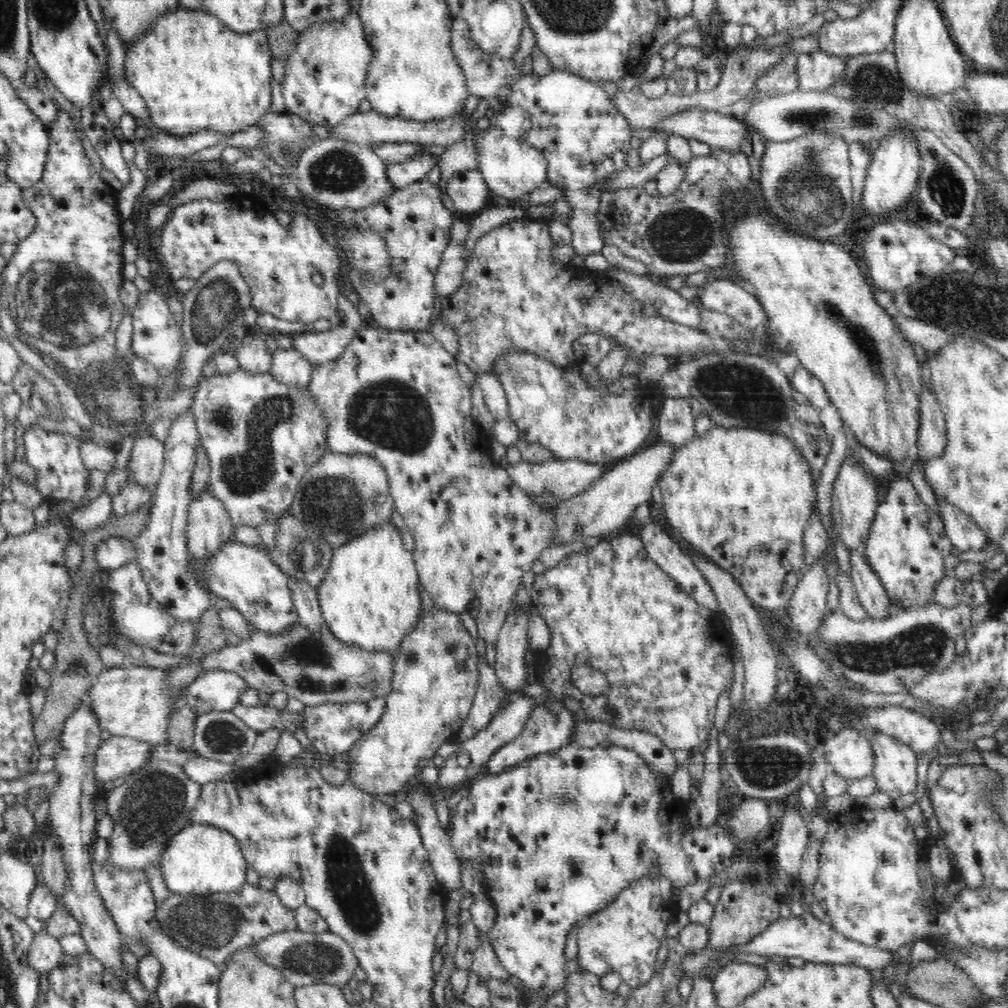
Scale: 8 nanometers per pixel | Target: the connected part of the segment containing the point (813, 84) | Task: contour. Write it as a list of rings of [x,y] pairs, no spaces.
[[[822,51],[797,55],[798,86],[806,91],[822,91],[845,77],[847,57]]]

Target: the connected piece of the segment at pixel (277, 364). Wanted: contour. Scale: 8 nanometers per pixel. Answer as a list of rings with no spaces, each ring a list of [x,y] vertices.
[[[278,348],[273,352],[273,362],[269,373],[287,386],[308,387],[311,374],[315,370],[310,362],[307,362],[298,350],[290,348]]]

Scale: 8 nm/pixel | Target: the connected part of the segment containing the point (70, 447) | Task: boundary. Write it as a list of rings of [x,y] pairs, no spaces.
[[[38,423],[25,429],[17,439],[24,440],[24,454],[26,462],[36,471],[35,487],[40,494],[50,501],[69,500],[77,505],[88,494],[88,475],[90,472],[81,456],[81,440],[73,438],[68,433],[50,432],[42,429]]]

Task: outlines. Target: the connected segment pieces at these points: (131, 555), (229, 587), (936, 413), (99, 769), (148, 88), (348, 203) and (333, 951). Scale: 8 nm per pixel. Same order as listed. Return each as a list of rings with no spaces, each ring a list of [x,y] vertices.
[[[110,537],[96,546],[93,553],[99,569],[114,570],[124,566],[127,562],[136,561],[134,538]]]
[[[226,541],[221,550],[218,549],[209,559],[201,562],[201,571],[189,556],[189,573],[202,587],[238,609],[255,629],[275,635],[289,629],[294,623],[300,623],[290,595],[288,576],[272,561],[269,553],[257,547],[239,541]]]
[[[922,388],[919,404],[920,424],[917,438],[919,458],[926,462],[946,452],[947,428],[935,392]]]
[[[111,735],[98,745],[95,752],[95,775],[102,782],[118,777],[126,778],[147,763],[153,747],[149,742]]]
[[[166,11],[139,39],[129,42],[125,55],[125,78],[146,101],[152,126],[174,136],[196,130],[216,130],[222,135],[245,132],[270,112],[271,48],[264,31],[236,33],[206,11]]]
[[[316,138],[305,145],[295,170],[296,186],[305,199],[332,210],[374,206],[395,189],[386,177],[386,163],[372,148],[336,138]]]
[[[300,930],[280,932],[264,938],[257,944],[257,954],[266,963],[280,969],[282,977],[295,987],[326,983],[337,987],[347,984],[356,976],[358,957],[352,948],[340,937],[329,931],[322,934],[309,934]]]

